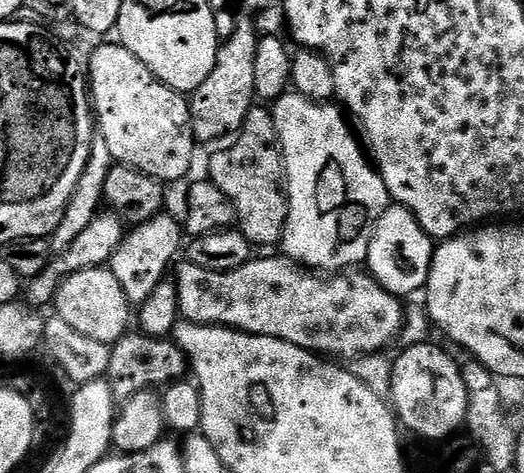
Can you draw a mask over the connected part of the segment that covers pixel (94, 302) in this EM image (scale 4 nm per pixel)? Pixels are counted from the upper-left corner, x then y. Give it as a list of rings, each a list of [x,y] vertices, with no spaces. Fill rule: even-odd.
[[[109,267],[85,269],[66,278],[58,286],[57,305],[57,316],[62,317],[68,327],[76,327],[81,336],[88,335],[88,339],[96,339],[99,345],[107,347],[127,333],[129,325],[126,324],[132,321],[130,300],[124,295],[124,287],[120,287]]]

